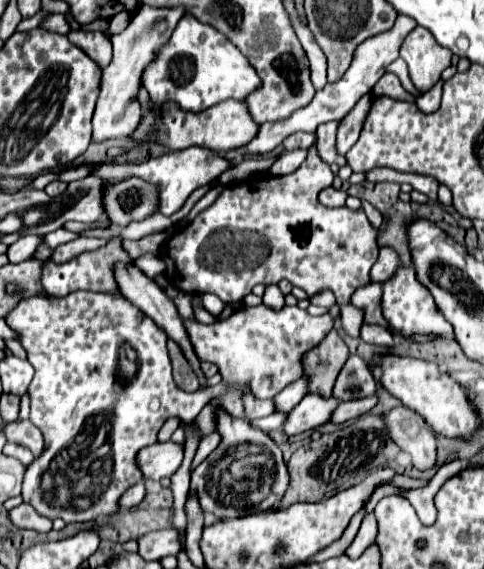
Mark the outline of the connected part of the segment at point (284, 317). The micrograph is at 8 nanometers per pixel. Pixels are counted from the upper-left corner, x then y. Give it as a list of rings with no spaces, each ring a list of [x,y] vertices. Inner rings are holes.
[[[268,305],[258,307],[240,307],[230,317],[204,325],[200,321],[184,321],[194,351],[200,361],[212,361],[220,367],[220,373],[226,383],[232,385],[232,391],[212,399],[202,413],[194,419],[202,435],[216,431],[216,409],[226,409],[232,417],[244,419],[244,407],[240,393],[236,391],[242,383],[250,383],[252,393],[256,399],[274,399],[286,385],[298,381],[302,377],[300,357],[314,349],[334,327],[334,319],[330,313],[320,317],[312,317],[298,307],[284,305],[280,311],[270,309]]]

